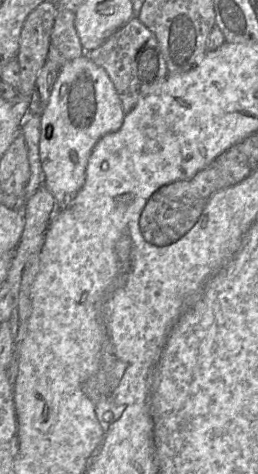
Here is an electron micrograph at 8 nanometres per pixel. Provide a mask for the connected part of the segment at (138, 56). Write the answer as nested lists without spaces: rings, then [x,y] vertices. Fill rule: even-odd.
[[[135,17],[114,32],[101,46],[86,53],[89,59],[109,75],[125,114],[132,111],[142,97],[154,92],[168,76],[166,61],[156,36]]]

